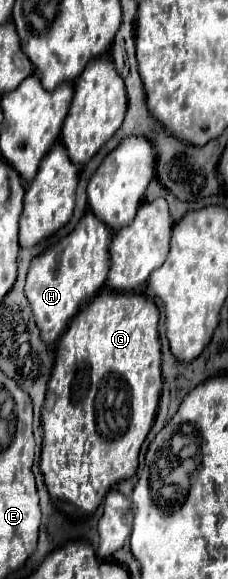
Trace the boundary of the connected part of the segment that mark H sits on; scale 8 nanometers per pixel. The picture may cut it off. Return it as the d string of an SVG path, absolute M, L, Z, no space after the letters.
M87 211L71 235L63 237L31 263L25 297L29 299L35 323L41 331L41 341L45 341L45 345L55 345L79 309L103 289L109 269L109 241L111 231L107 225Z

